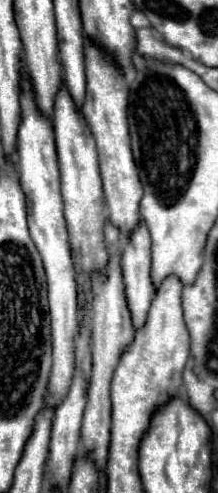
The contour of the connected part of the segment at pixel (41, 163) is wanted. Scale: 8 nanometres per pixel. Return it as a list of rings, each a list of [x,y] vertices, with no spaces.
[[[22,74],[26,84],[22,88],[22,122],[18,130],[18,180],[26,196],[28,208],[28,228],[30,236],[42,256],[46,276],[48,276],[48,302],[52,316],[52,354],[54,364],[48,380],[46,406],[58,408],[66,398],[66,392],[74,374],[74,338],[78,332],[78,298],[76,298],[76,278],[72,266],[72,254],[68,246],[68,230],[64,220],[64,202],[58,182],[58,158],[54,158],[54,130],[46,116],[36,108],[34,94],[28,84],[28,74]]]

